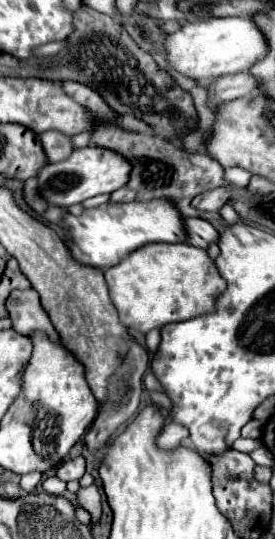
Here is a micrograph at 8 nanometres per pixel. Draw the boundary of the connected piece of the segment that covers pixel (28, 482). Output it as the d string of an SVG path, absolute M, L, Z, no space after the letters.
M31 472L31 474L27 474L27 476L21 476L21 488L25 490L25 492L33 492L35 490L35 486L41 482L41 474L39 472Z

